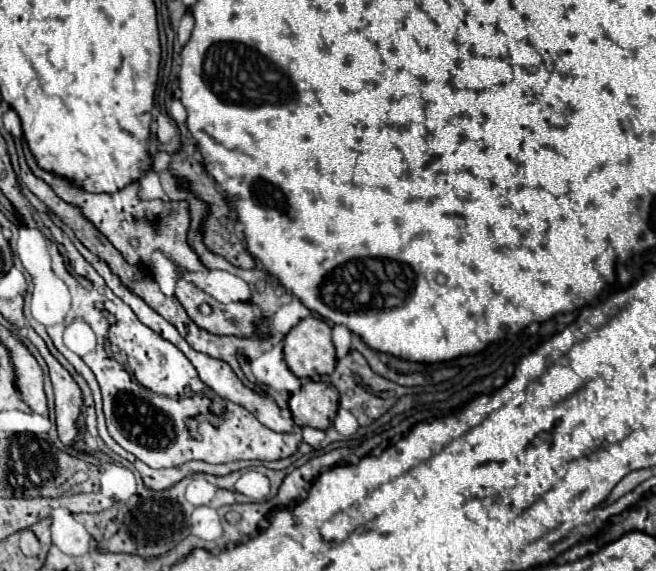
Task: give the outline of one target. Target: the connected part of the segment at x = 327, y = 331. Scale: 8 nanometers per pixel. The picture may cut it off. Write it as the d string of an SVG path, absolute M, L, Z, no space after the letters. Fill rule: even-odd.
M307 316L285 334L283 358L297 378L331 374L337 364L331 326L317 316Z

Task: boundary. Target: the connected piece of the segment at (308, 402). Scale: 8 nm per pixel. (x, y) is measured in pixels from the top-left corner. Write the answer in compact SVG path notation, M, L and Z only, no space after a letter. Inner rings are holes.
M307 382L291 396L289 408L297 426L327 430L337 414L340 394L325 382Z

